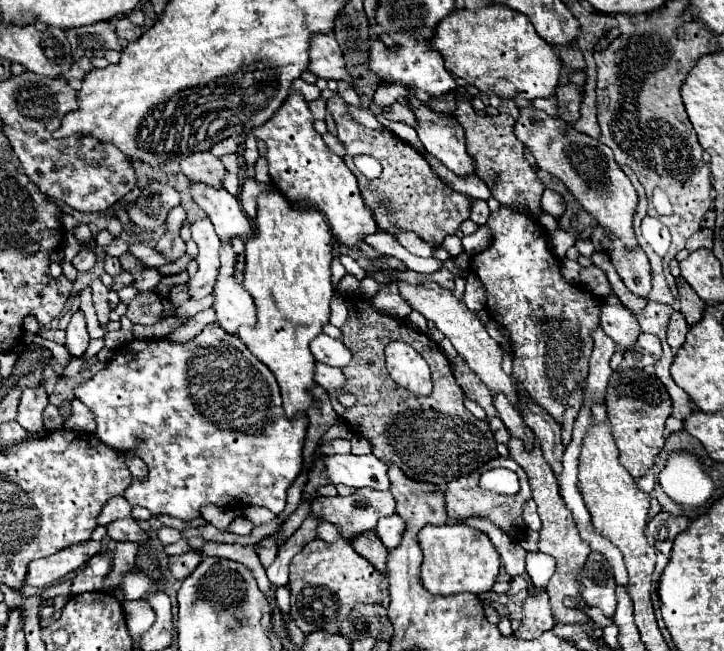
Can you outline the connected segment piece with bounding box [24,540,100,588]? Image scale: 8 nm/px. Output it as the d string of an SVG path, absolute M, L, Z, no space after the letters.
M88 540L82 544L68 546L66 550L60 550L54 556L32 560L28 566L26 578L24 578L24 586L46 588L46 586L62 580L66 574L84 566L98 550L100 550L100 542Z

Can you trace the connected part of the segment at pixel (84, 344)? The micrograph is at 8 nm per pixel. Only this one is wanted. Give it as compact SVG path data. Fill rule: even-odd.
M76 310L68 328L66 328L66 346L72 356L82 356L88 348L90 336L86 332L86 318L82 310Z

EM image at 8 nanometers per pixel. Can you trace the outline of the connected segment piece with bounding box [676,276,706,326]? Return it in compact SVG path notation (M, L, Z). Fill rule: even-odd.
M678 276L676 278L676 286L678 286L678 300L682 304L680 312L686 316L686 322L692 326L692 324L696 324L702 318L706 302L692 290L692 286L684 278Z

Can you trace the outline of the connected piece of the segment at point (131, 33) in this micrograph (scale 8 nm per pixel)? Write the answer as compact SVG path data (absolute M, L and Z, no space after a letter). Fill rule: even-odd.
M124 16L124 18L120 18L120 20L116 22L114 30L116 30L118 38L120 38L120 40L126 40L126 42L134 42L134 40L138 40L138 38L142 36L142 32L144 32L144 30L142 30L142 26L132 24L126 16Z

